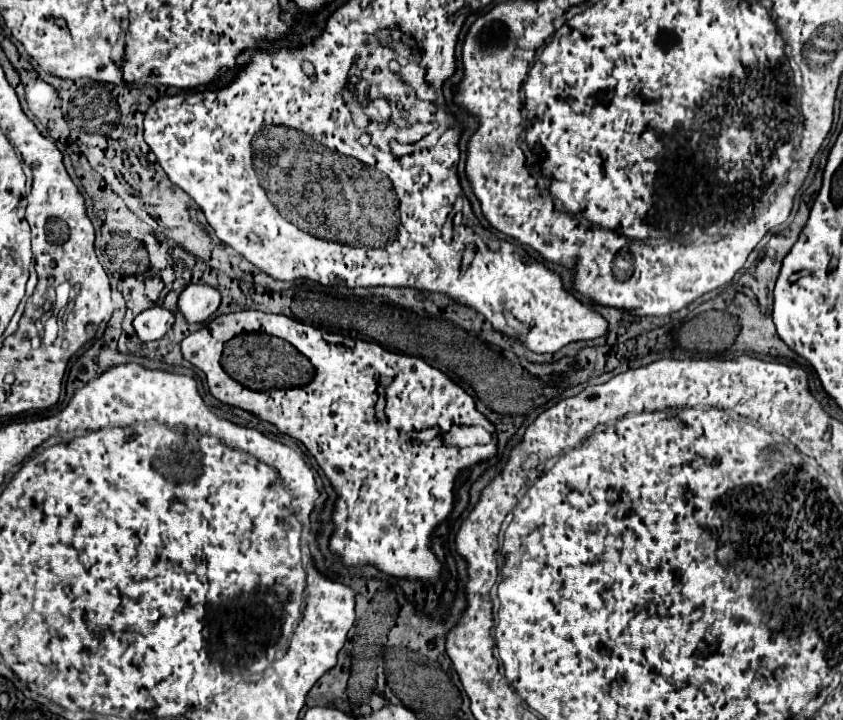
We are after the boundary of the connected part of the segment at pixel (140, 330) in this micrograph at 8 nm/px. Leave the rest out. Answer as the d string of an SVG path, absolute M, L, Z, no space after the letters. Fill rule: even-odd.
M150 307L134 319L134 329L140 341L158 341L172 327L174 315L162 307Z

